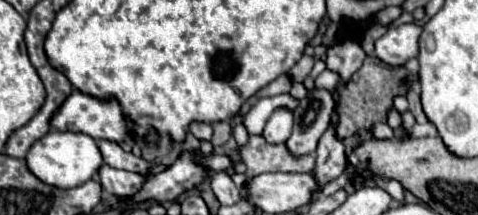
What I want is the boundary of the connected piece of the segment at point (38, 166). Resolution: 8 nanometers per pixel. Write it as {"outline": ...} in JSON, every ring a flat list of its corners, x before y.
{"outline":[[51,129,45,137,41,137,27,153,27,165,35,177,41,181,47,181,49,185,61,187,61,189,73,189,83,185,85,181,93,179,97,175,99,167,103,165,103,157,99,153,97,143,85,135,85,133,71,133,71,131,57,131]]}

